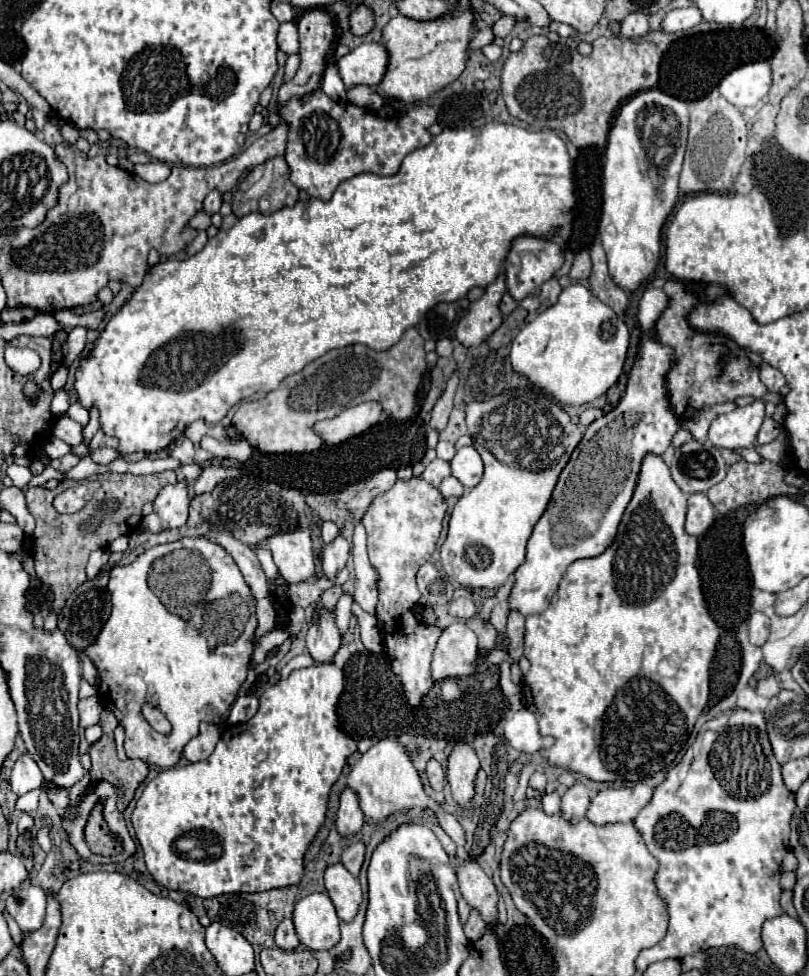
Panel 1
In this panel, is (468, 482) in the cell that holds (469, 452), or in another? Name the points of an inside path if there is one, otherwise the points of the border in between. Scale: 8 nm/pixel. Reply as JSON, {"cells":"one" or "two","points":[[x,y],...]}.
{"cells":"one","points":[[468,467]]}

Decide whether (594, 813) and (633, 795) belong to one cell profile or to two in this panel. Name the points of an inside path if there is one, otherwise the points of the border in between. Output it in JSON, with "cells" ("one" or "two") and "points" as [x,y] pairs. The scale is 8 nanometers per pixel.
{"cells":"one","points":[[615,804]]}

